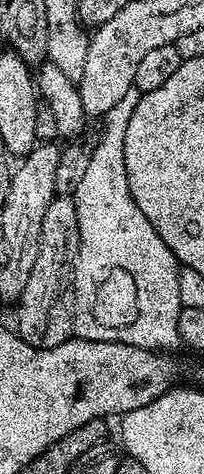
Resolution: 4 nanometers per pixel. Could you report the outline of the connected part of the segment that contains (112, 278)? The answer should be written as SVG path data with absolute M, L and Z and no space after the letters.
M113 112L103 115L103 122L100 143L92 146L90 164L74 195L80 247L70 283L74 294L76 290L76 299L70 302L72 328L77 338L171 352L182 342L178 332L181 265L130 196L124 151L130 116Z

